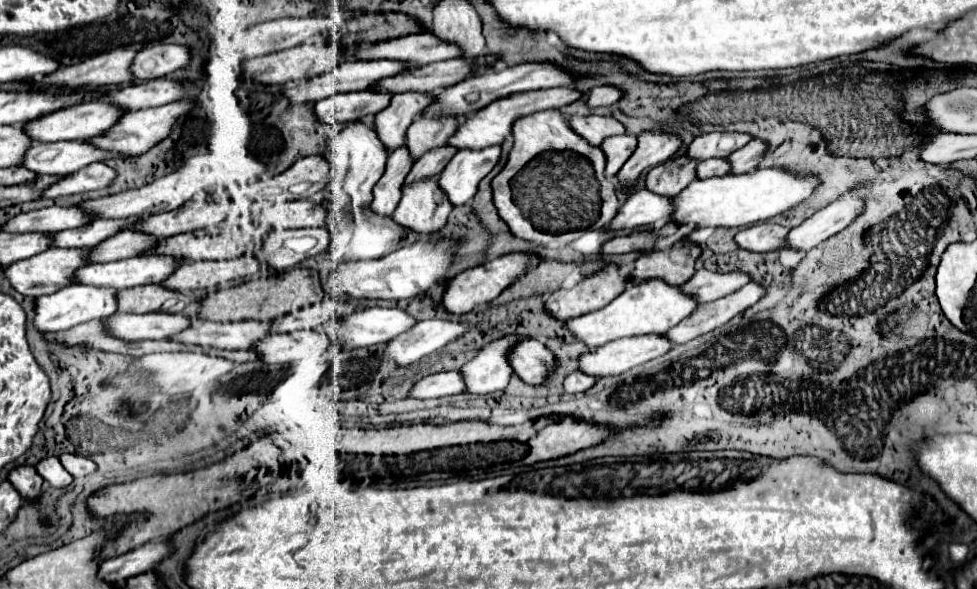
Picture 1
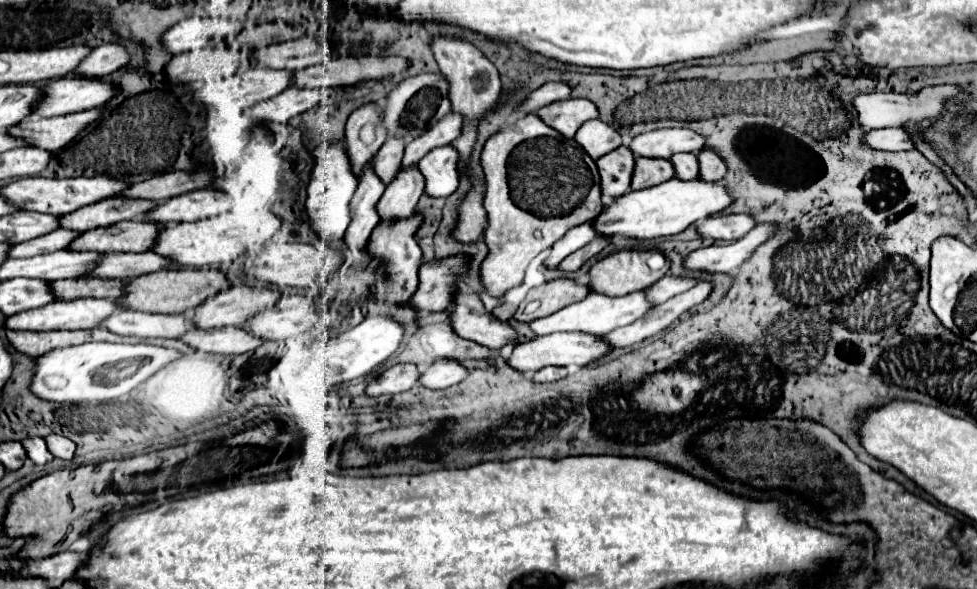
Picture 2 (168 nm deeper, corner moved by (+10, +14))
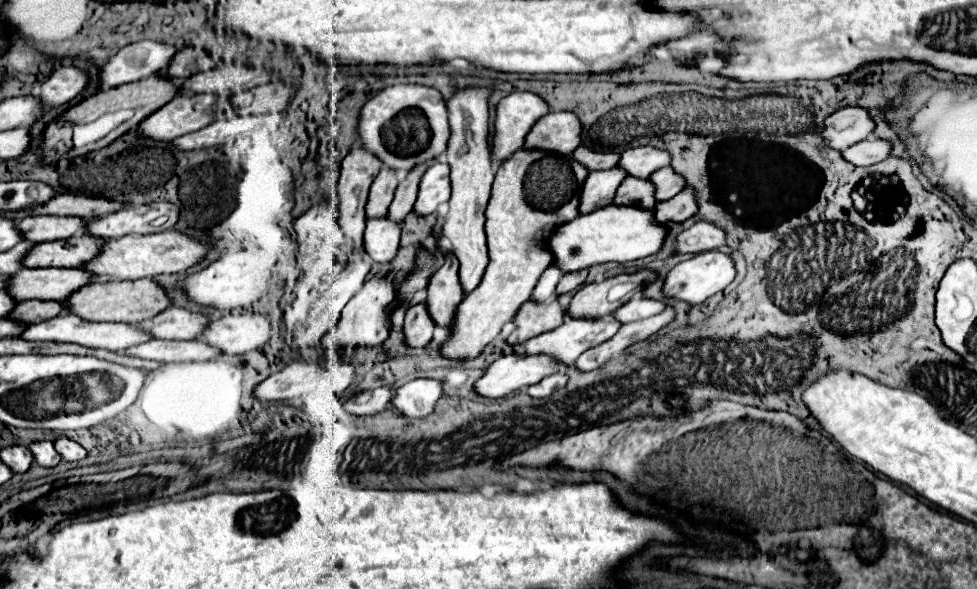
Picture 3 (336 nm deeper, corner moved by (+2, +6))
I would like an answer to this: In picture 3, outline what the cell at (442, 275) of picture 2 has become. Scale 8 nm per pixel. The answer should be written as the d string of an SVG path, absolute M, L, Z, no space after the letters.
M415 304L407 310L405 324L403 324L405 346L409 346L409 348L427 346L433 338L433 330L435 330L435 324L433 324L425 304Z

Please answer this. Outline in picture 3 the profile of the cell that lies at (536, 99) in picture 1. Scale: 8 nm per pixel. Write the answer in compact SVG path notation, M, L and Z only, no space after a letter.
M421 164L419 168L415 168L413 172L407 174L407 178L397 186L397 192L395 192L395 200L389 208L389 220L397 222L397 224L403 224L405 222L405 216L413 210L413 204L417 200L417 188L419 188L419 180L425 172L425 164Z

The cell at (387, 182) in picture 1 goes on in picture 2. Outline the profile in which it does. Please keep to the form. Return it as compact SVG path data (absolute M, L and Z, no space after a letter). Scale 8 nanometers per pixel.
M371 162L359 174L359 186L351 200L351 224L345 234L345 242L351 250L363 250L373 228L379 224L379 212L375 212L375 204L379 204L379 196L383 196L385 184L375 176Z

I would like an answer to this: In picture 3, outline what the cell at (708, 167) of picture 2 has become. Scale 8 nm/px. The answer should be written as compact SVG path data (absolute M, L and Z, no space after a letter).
M685 188L675 198L667 200L667 202L659 202L655 206L655 210L659 212L659 220L671 220L671 224L685 222L687 218L691 218L697 212L695 192L691 188Z

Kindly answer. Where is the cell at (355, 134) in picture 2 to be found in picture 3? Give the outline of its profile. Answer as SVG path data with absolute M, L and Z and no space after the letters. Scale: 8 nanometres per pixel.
M353 146L351 152L343 158L343 170L339 180L339 226L347 238L347 252L363 252L363 230L365 230L365 204L373 178L379 174L381 162L361 146Z

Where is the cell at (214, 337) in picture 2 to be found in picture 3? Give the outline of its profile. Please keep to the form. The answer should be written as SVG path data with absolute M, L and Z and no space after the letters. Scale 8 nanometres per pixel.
M149 340L139 346L123 350L125 356L157 360L157 362L199 362L219 356L217 348L203 344L201 340Z

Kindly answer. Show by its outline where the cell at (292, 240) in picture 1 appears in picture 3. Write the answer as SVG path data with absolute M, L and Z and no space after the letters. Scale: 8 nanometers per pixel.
M167 230L147 236L121 236L115 240L105 240L99 254L79 268L89 272L93 280L137 280L151 278L155 274L177 274L195 266L205 254L201 254L201 242L189 238L177 230Z

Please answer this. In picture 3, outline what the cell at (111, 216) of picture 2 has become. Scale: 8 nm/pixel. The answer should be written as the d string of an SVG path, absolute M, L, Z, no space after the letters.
M29 216L19 220L19 232L23 232L23 240L31 242L51 242L65 240L73 234L83 232L85 220L71 216Z

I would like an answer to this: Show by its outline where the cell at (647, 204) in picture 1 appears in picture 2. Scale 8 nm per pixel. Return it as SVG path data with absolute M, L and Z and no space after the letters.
M589 220L589 224L579 224L579 226L571 228L561 240L557 240L557 242L553 244L553 250L551 250L549 258L545 260L545 264L547 264L549 268L559 266L559 262L563 260L563 256L567 256L567 254L571 254L571 252L583 248L583 246L589 244L593 238L595 238L595 228L591 228L591 220Z

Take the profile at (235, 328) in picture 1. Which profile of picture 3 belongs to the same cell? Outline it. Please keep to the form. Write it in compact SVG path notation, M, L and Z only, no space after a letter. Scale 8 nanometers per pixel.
M63 312L63 316L55 316L53 320L43 320L39 324L29 324L25 332L21 332L23 340L31 342L69 342L69 344L81 344L87 348L105 348L121 352L133 344L141 344L145 340L151 340L147 332L141 332L139 328L133 328L131 324L117 324L117 322L89 322L81 320L79 316L71 312Z

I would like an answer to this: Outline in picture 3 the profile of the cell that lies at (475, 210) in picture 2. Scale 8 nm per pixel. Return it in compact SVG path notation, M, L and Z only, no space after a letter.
M467 88L455 92L449 100L449 124L451 138L447 146L447 162L451 166L451 186L453 196L449 200L449 214L443 224L443 238L451 244L451 250L459 258L459 282L463 284L463 294L473 292L489 264L487 256L487 236L485 236L485 208L491 198L491 184L495 176L495 168L491 166L487 132L489 132L489 110L487 98L489 88Z

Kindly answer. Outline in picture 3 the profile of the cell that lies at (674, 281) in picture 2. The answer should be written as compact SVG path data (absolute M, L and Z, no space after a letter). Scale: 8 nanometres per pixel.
M633 296L627 304L619 306L619 310L613 312L611 316L615 316L615 320L625 324L625 322L635 322L635 320L643 320L643 318L655 316L655 314L659 314L663 310L665 310L665 304L659 302L659 300L647 300L647 298Z

